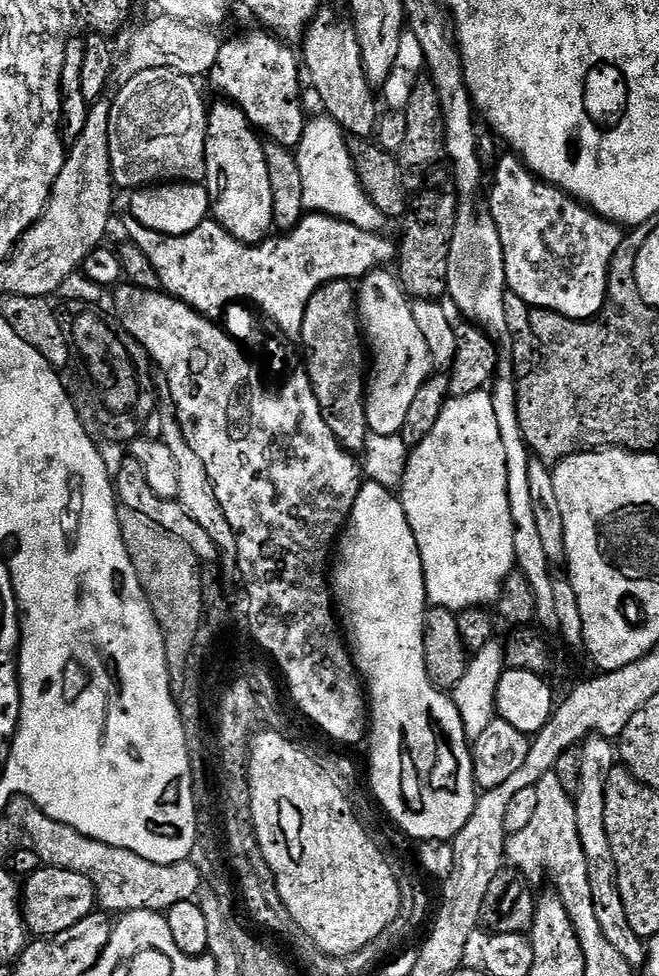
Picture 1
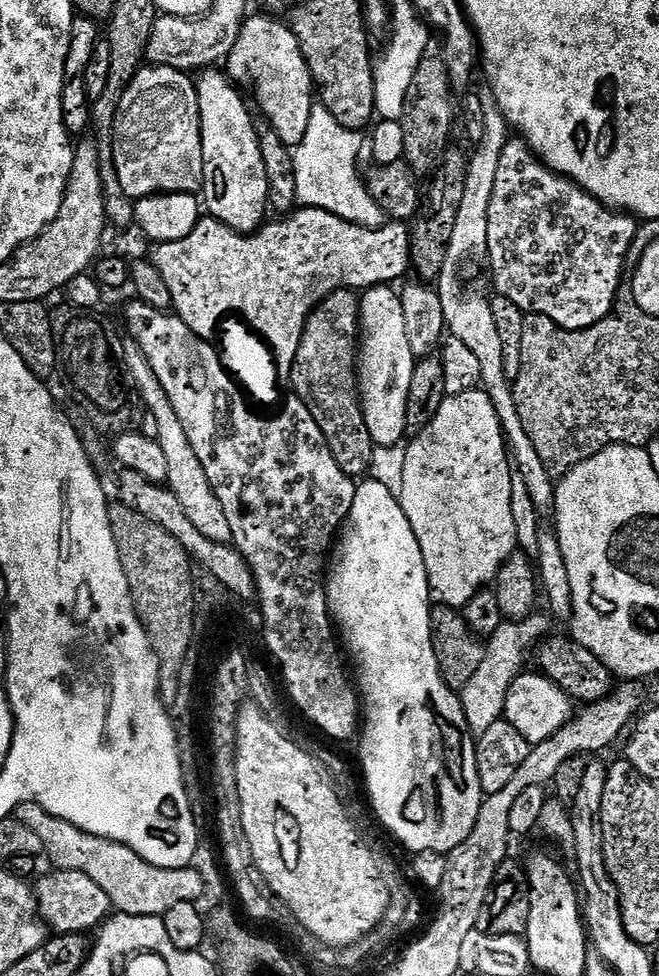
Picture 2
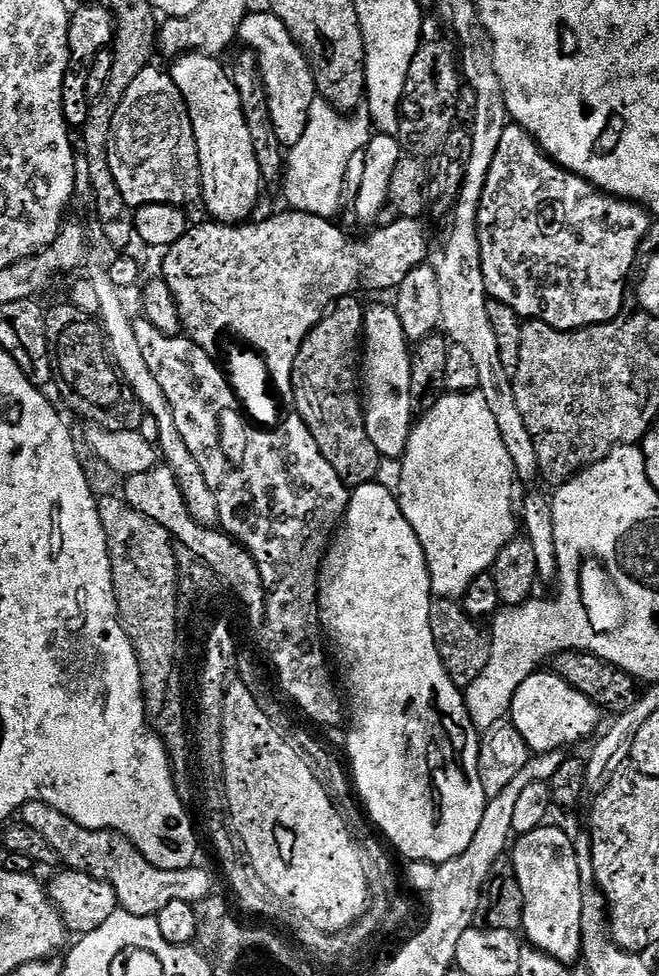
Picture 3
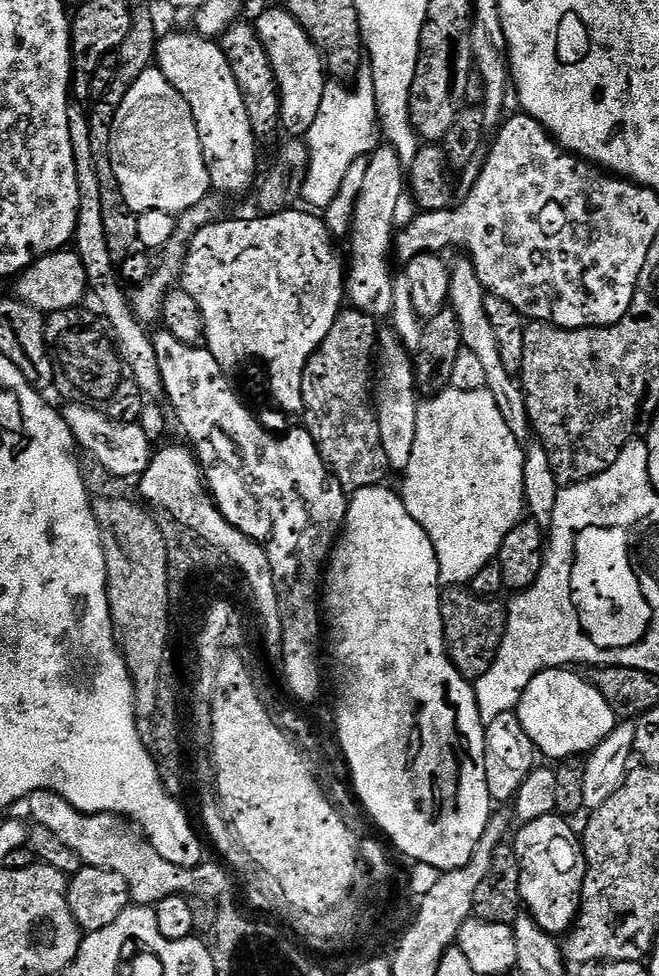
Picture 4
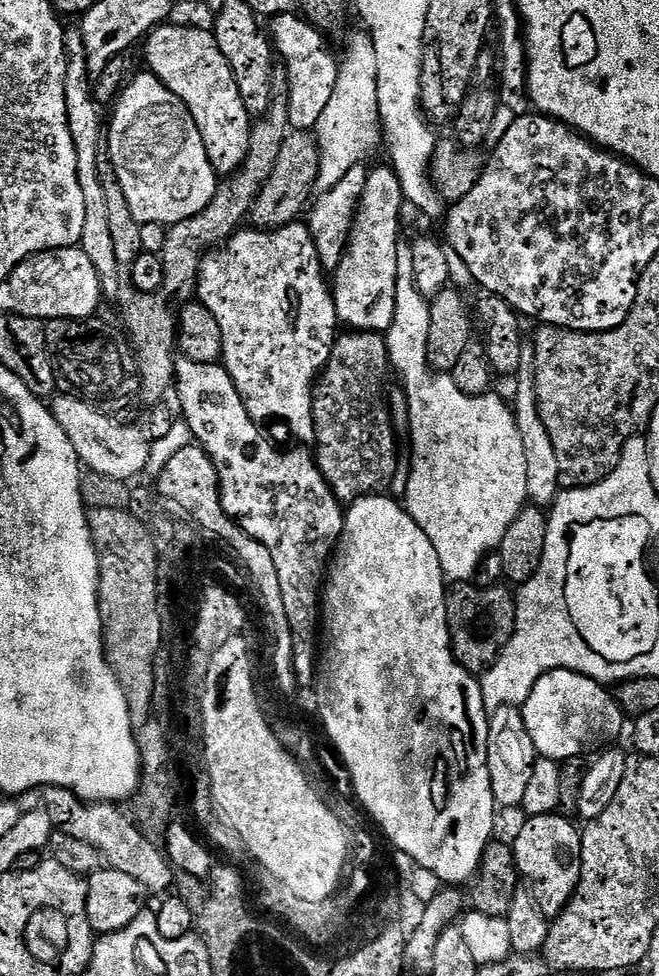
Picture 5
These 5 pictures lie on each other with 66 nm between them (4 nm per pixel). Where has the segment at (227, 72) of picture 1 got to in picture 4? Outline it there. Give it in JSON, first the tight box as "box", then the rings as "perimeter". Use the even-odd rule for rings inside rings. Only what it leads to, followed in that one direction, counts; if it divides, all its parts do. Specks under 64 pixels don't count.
{"box":[254,6,326,137],"perimeter":[[[280,6],[262,13],[254,20],[254,27],[268,51],[276,75],[280,92],[279,123],[284,132],[289,132],[289,137],[307,137],[310,126],[314,126],[314,118],[318,118],[318,106],[322,106],[326,87],[326,61],[321,49],[308,37],[304,27]]]}

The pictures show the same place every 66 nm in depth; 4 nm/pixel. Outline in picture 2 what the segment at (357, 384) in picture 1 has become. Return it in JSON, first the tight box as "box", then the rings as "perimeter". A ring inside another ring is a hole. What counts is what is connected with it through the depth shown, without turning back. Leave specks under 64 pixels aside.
{"box":[296,288,374,477],"perimeter":[[[350,288],[338,289],[312,309],[304,328],[296,384],[303,393],[304,403],[311,407],[322,434],[328,439],[340,469],[350,477],[363,477],[371,466],[374,445],[370,430],[366,430],[358,387],[358,337],[362,332],[360,296]]]}

